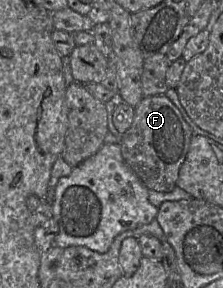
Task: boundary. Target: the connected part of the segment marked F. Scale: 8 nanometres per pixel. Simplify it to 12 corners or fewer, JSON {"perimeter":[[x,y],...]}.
{"perimeter":[[165,94],[143,97],[120,135],[148,190],[171,192],[193,137]]}

